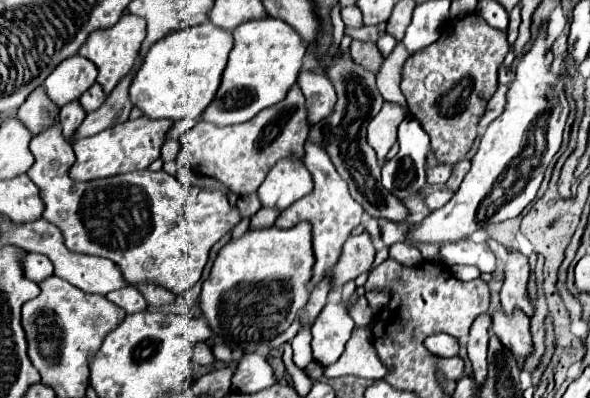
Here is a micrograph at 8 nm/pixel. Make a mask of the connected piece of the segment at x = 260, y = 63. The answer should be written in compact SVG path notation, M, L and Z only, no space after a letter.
M265 17L259 21L245 21L233 31L234 45L227 61L227 69L223 73L221 85L227 89L227 97L233 99L239 93L254 95L251 104L245 107L217 107L217 97L213 105L203 113L203 121L211 121L215 125L235 125L253 119L261 109L267 109L281 101L281 79L283 79L283 97L293 87L299 77L303 55L307 51L301 35L281 19Z

